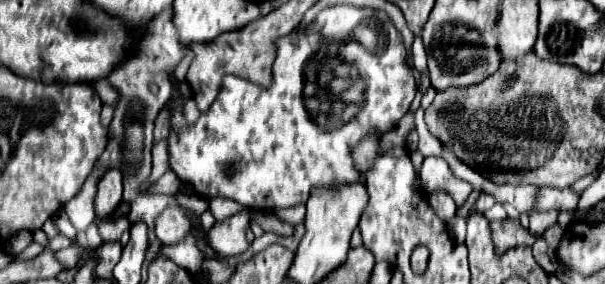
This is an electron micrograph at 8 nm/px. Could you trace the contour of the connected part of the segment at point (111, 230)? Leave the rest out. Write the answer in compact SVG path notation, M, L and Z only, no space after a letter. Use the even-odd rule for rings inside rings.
M119 218L115 221L102 220L98 224L99 234L105 235L105 241L119 241L121 235L131 225L127 218Z

